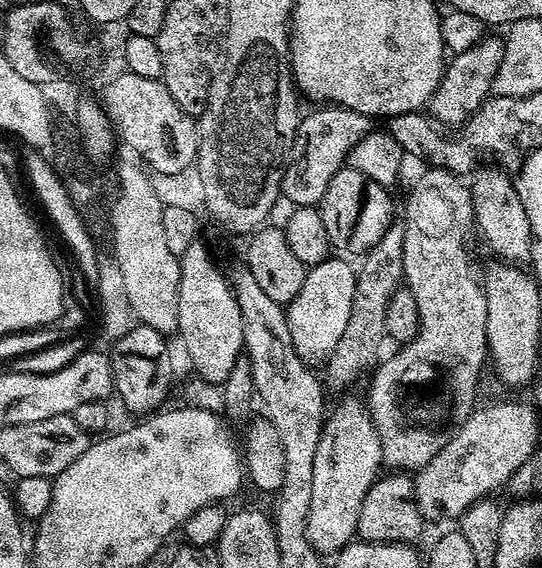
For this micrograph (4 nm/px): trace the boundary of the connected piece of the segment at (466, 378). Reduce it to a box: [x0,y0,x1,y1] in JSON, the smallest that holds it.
[366,167,489,471]

